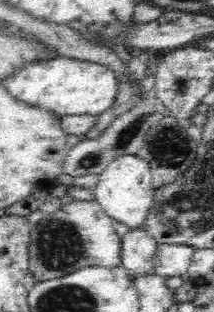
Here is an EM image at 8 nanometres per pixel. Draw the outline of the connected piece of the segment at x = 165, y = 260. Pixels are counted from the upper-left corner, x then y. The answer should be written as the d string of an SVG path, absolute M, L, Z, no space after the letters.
M159 244L154 259L155 273L165 277L185 274L190 267L194 251L189 245Z

